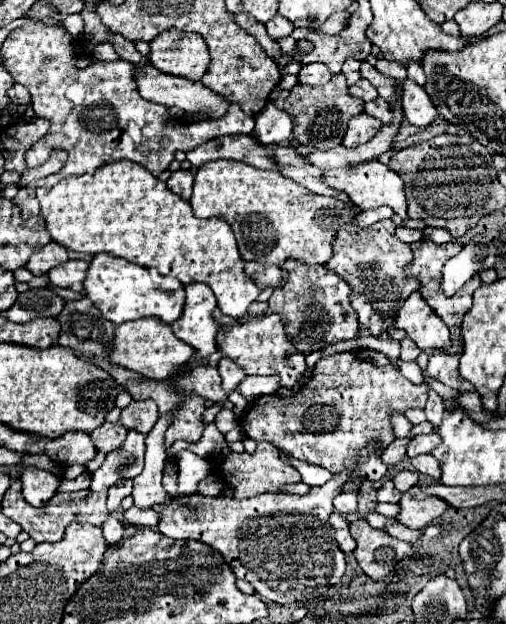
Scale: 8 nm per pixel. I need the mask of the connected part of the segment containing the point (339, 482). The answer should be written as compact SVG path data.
M370 445L362 449L360 457L362 461L356 469L334 475L334 479L322 487L312 487L306 495L262 493L242 501L224 495L180 495L166 505L152 505L152 509L160 515L158 529L166 537L196 539L220 551L234 575L252 583L262 601L284 605L324 597L330 587L340 583L346 559L334 541L334 529L302 527L302 515L310 515L318 523L328 525L328 515L334 511L332 499L342 493L342 485L348 481L350 473L362 475L368 481L376 481L386 475L388 469L382 463L380 453L374 453Z

